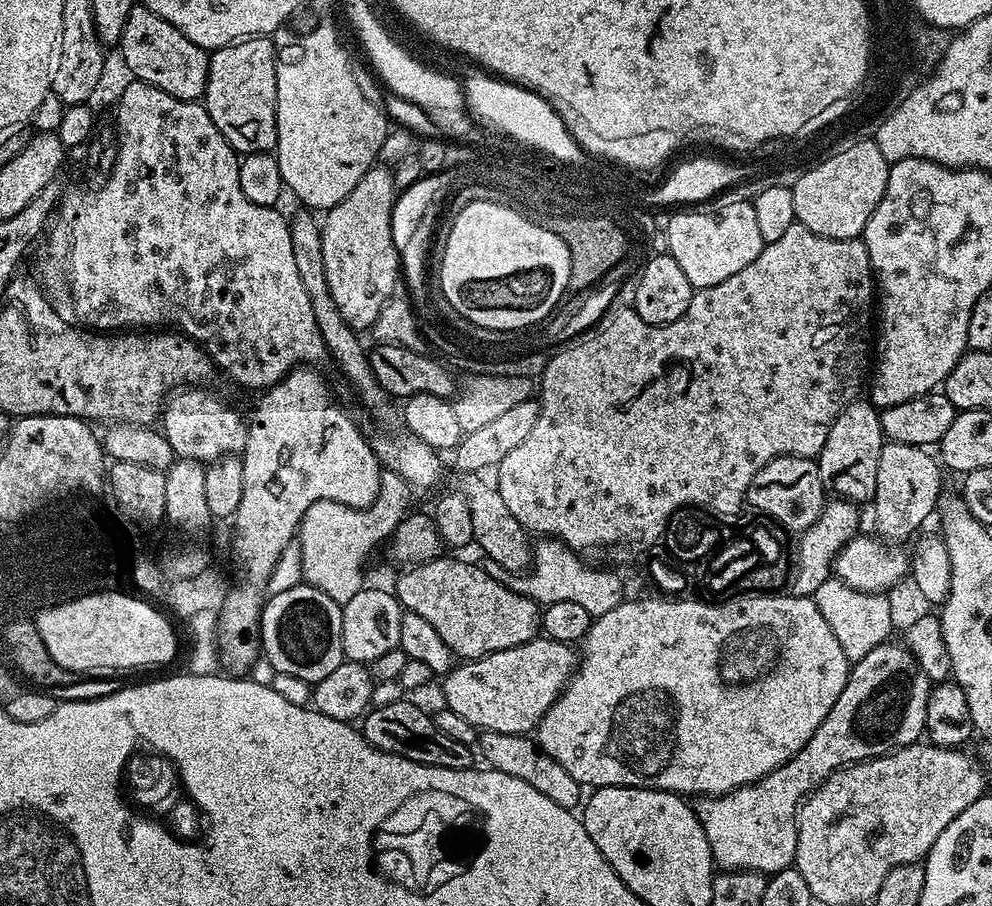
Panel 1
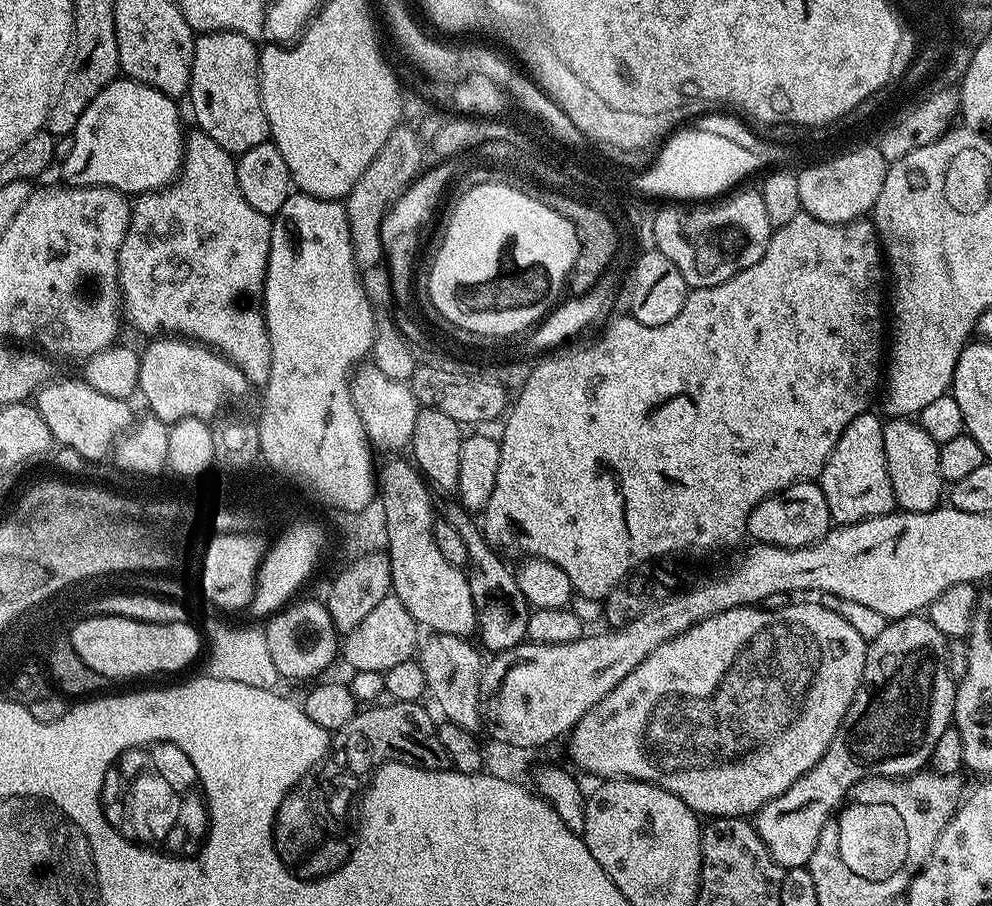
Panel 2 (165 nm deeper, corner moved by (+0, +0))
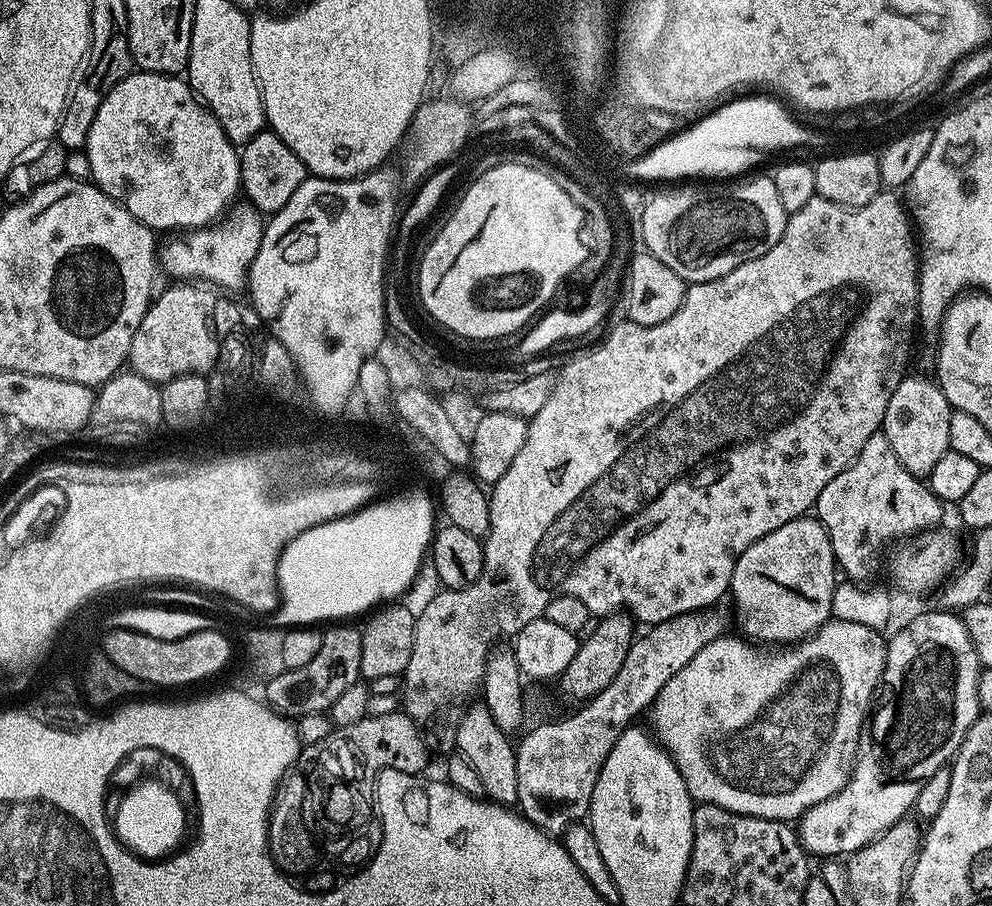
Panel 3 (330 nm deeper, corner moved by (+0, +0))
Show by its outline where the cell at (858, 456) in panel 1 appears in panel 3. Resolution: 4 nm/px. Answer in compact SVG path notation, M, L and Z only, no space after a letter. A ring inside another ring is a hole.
M879 431L867 439L866 446L862 446L862 450L856 455L854 462L850 466L846 466L846 470L842 470L842 474L838 474L838 478L833 478L822 490L822 494L818 494L814 516L828 532L837 565L843 571L845 568L852 575L849 577L856 578L859 577L856 575L859 574L862 564L869 558L870 552L876 544L884 538L892 538L900 534L908 536L919 530L939 525L936 523L939 522L944 508L945 505L932 493L932 489L923 479L917 479L903 468L883 431Z

